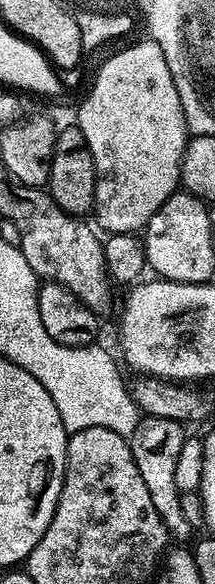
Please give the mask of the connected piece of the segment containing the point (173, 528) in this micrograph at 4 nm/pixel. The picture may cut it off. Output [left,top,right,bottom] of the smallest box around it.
[128,417,195,544]

